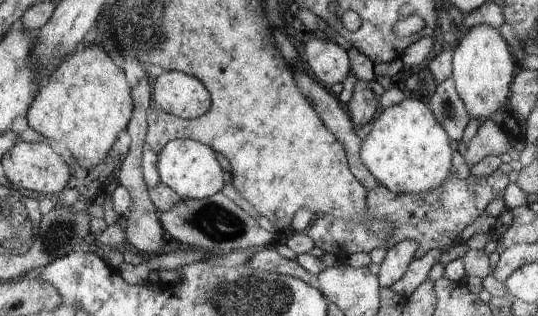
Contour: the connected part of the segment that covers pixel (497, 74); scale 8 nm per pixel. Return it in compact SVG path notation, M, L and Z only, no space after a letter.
M480 23L468 29L465 34L459 35L453 45L453 81L458 96L462 99L465 109L471 119L489 119L506 99L510 92L516 61L510 53L508 41L498 29Z

